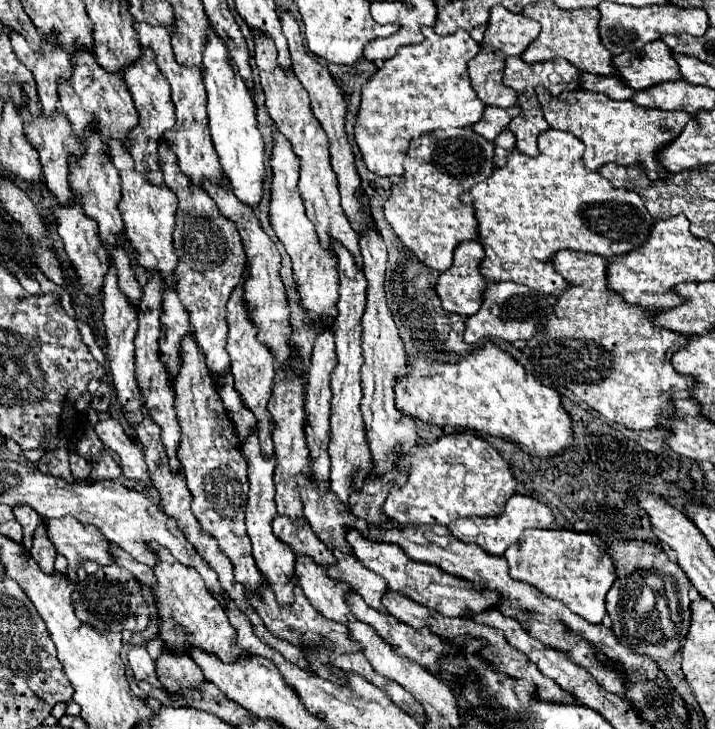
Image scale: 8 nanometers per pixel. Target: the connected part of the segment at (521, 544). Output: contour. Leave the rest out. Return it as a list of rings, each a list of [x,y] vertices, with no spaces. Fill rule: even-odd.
[[[564,528],[526,530],[518,542],[504,552],[504,558],[514,580],[528,582],[542,590],[548,598],[564,602],[586,622],[600,624],[606,616],[606,592],[616,580],[616,568],[612,558],[596,544],[594,534]]]

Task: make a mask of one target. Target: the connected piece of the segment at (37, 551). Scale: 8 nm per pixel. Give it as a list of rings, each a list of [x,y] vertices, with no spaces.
[[[42,518],[42,520],[40,520],[40,526],[36,528],[30,554],[32,554],[32,558],[38,562],[38,566],[40,566],[44,572],[54,572],[56,548],[52,546],[52,540],[48,538],[48,532],[44,530],[44,522],[46,522],[46,518]]]

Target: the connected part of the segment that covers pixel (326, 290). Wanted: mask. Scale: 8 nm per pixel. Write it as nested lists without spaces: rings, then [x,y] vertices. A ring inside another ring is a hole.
[[[274,130],[274,148],[270,156],[270,166],[272,166],[272,184],[270,184],[270,200],[268,200],[268,210],[270,210],[270,224],[284,244],[288,256],[292,258],[292,268],[298,284],[298,296],[300,296],[300,306],[310,312],[314,326],[320,328],[322,316],[330,316],[328,324],[336,318],[336,302],[338,302],[338,260],[336,254],[328,254],[324,246],[320,246],[320,240],[316,238],[314,224],[308,220],[306,210],[304,210],[304,200],[300,198],[298,192],[298,172],[300,172],[300,162],[296,162],[296,154],[292,146],[288,146],[288,138]]]

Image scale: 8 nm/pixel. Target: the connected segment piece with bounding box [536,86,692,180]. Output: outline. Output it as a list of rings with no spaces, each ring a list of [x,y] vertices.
[[[538,86],[536,92],[550,128],[566,130],[578,136],[586,146],[584,164],[588,170],[594,172],[610,162],[624,166],[642,164],[652,180],[668,178],[670,172],[662,166],[658,154],[680,134],[680,130],[684,130],[688,122],[692,122],[692,114],[686,112],[650,110],[644,106],[636,106],[630,100],[612,100],[604,98],[604,94],[592,94],[588,90],[572,90],[562,92],[560,96],[552,96],[544,86]]]

